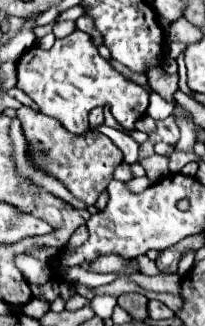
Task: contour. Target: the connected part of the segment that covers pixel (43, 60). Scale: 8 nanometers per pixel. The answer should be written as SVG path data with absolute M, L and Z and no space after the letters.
M80 30L70 36L56 40L50 50L42 50L32 46L16 66L18 84L22 92L26 92L40 112L50 114L60 120L72 134L86 134L89 130L88 116L92 108L100 106L100 102L108 102L112 108L112 116L126 130L134 130L134 124L144 116L148 108L148 92L124 78L118 70L114 70L96 50L92 38Z

